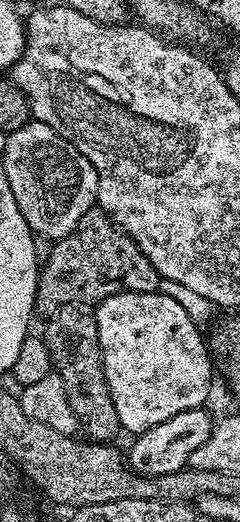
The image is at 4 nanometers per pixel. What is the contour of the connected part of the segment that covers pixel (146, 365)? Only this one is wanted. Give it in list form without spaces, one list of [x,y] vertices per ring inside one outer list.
[[[125,290],[97,303],[93,311],[96,332],[100,336],[104,376],[112,392],[112,404],[116,404],[118,424],[123,431],[131,430],[134,436],[156,428],[156,424],[164,424],[164,420],[172,420],[172,416],[180,416],[180,412],[205,407],[210,394],[210,377],[216,374],[212,351],[204,334],[202,338],[198,331],[193,316],[172,295],[162,293]]]

